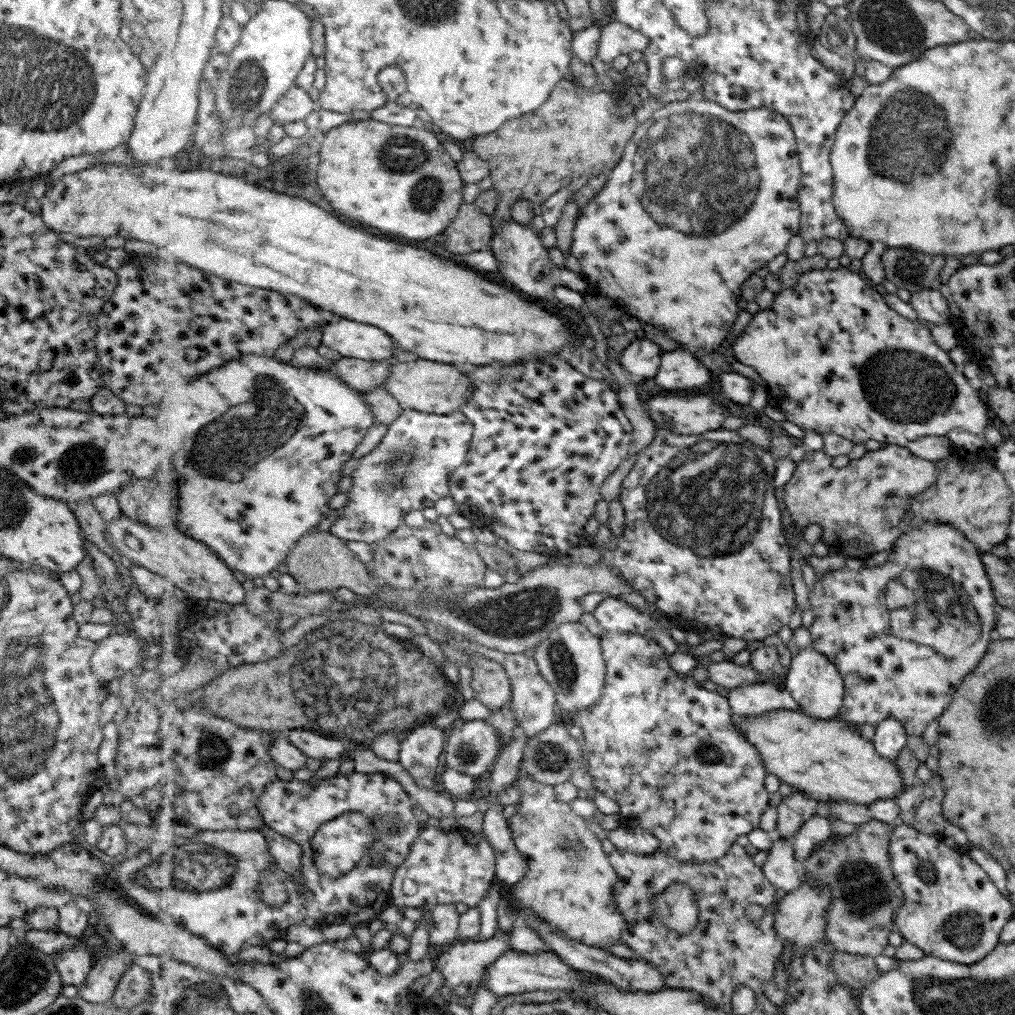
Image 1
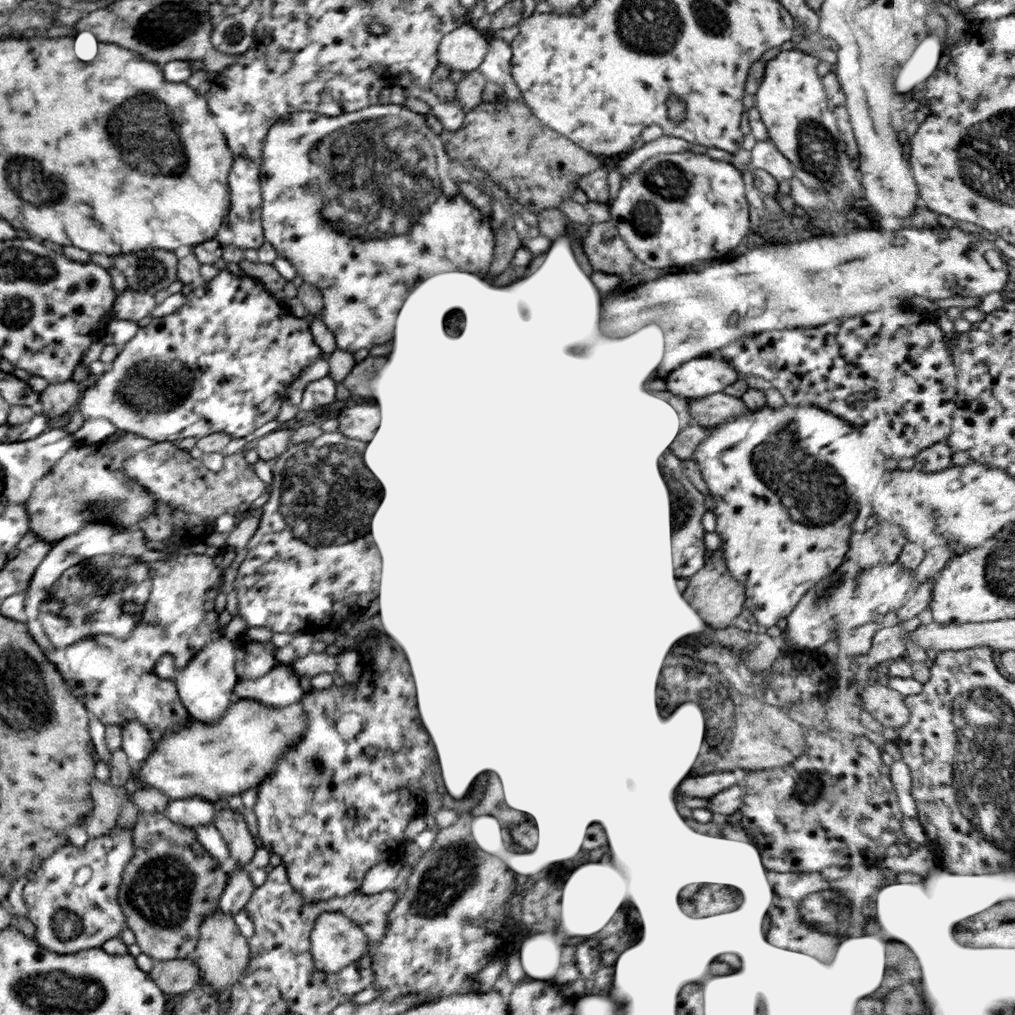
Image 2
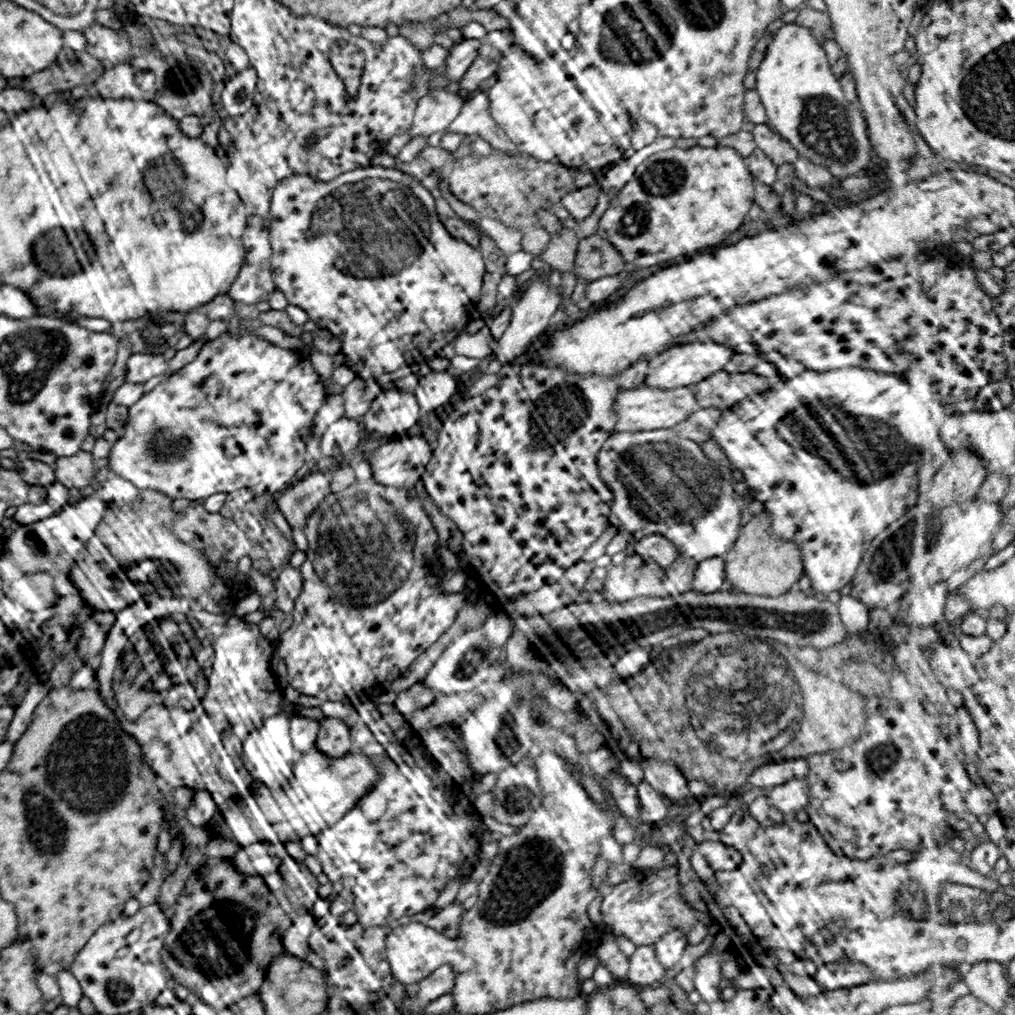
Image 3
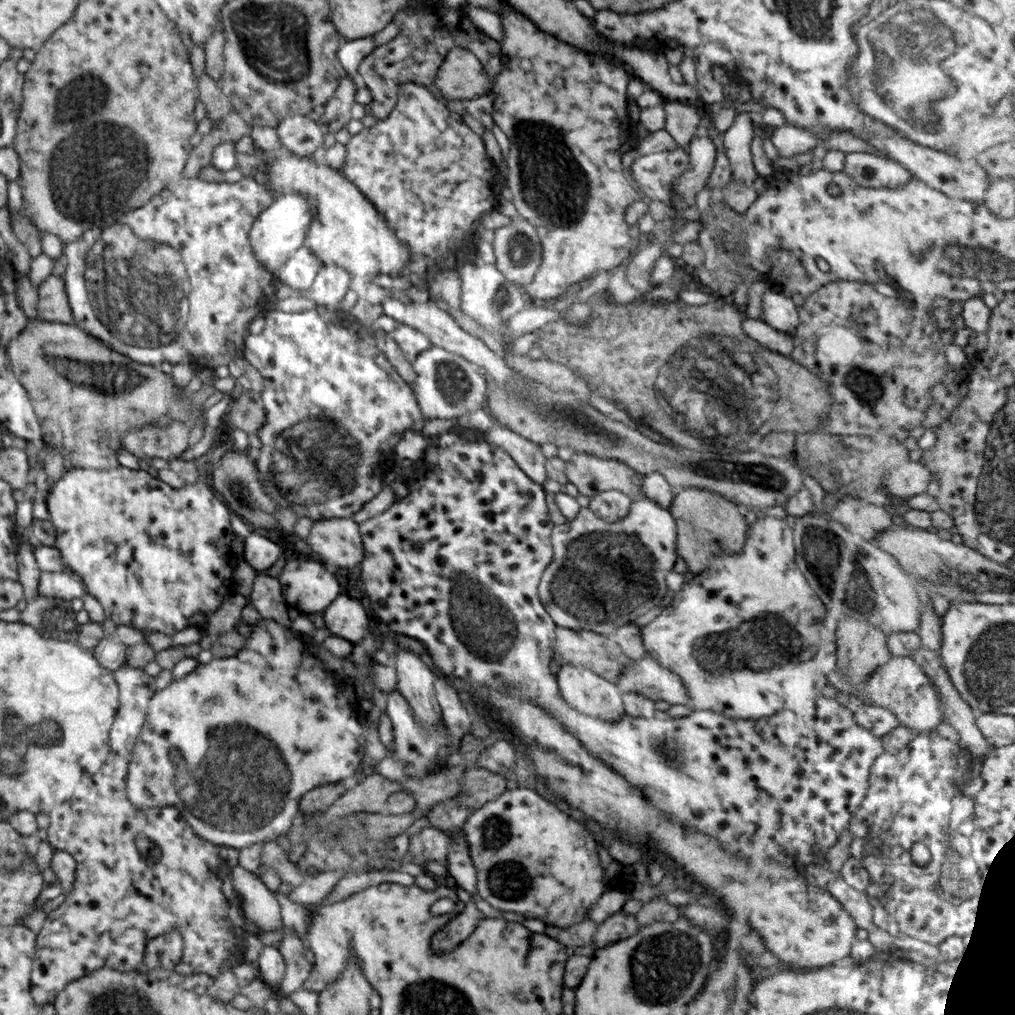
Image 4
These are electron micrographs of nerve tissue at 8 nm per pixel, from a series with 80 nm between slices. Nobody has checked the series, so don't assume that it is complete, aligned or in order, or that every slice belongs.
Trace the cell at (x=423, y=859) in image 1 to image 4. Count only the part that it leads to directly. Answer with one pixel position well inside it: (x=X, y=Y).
(x=654, y=172)

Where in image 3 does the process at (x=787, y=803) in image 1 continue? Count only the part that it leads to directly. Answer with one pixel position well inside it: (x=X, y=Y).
(x=300, y=888)

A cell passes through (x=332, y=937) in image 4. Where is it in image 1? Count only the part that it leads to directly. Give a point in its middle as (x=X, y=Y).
(x=473, y=60)

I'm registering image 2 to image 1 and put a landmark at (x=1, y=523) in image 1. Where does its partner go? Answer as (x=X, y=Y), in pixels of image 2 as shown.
(x=1008, y=588)

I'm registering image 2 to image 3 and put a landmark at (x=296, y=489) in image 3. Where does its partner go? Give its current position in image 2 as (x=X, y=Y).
(x=272, y=437)

